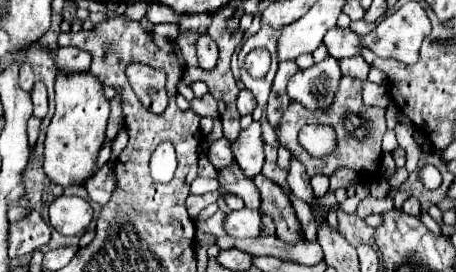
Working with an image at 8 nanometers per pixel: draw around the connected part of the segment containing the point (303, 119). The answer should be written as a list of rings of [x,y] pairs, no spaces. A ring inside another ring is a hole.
[[[345,104],[343,108],[335,108],[329,112],[297,112],[299,120],[283,120],[281,128],[279,128],[279,142],[281,146],[289,148],[307,168],[309,176],[315,174],[325,174],[331,176],[335,170],[339,168],[349,168],[355,170],[359,176],[369,178],[373,174],[379,174],[379,162],[381,162],[381,138],[385,134],[385,110],[383,108],[375,108],[375,106],[365,106],[365,104]],[[313,122],[313,124],[325,124],[335,128],[337,132],[337,150],[335,154],[327,156],[327,158],[313,158],[311,154],[307,154],[307,150],[297,142],[297,134],[303,128],[303,124]]]

